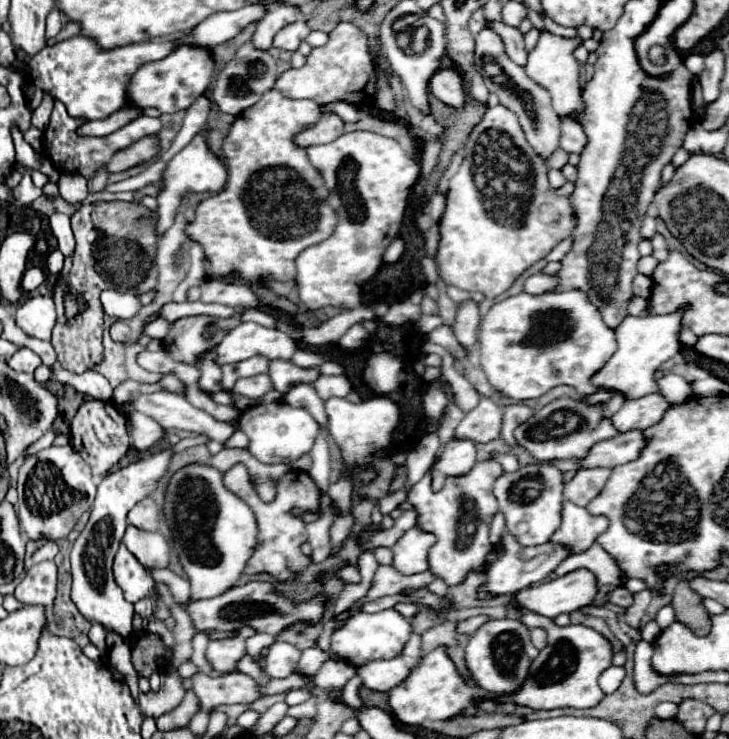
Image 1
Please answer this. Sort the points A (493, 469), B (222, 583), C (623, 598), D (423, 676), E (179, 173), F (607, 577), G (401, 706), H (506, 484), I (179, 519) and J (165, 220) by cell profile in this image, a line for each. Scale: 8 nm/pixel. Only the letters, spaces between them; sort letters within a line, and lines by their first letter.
A
B I
C
D G
E J
F
H

